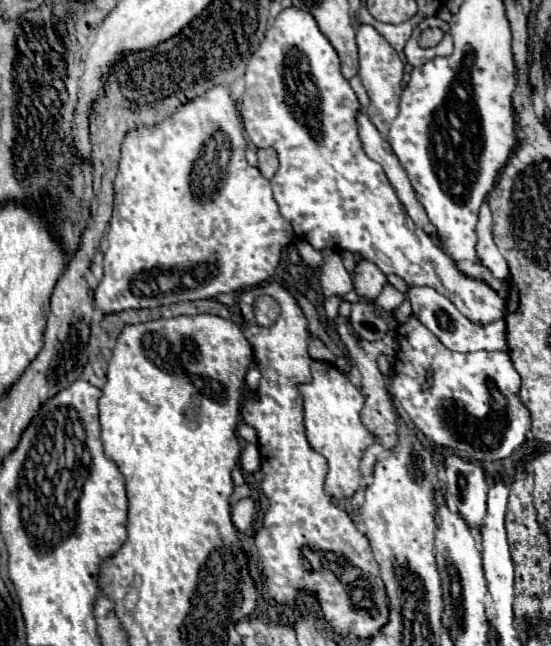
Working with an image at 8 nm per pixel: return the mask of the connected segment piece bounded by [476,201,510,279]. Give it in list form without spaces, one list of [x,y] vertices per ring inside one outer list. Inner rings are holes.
[[[484,201],[482,207],[480,207],[476,231],[478,231],[476,251],[478,251],[480,261],[492,271],[494,277],[508,279],[508,277],[510,277],[510,271],[508,271],[506,259],[502,257],[502,253],[498,251],[498,247],[496,247],[496,243],[494,243],[494,237],[492,237],[492,213],[490,213],[490,207],[488,207],[486,201]]]

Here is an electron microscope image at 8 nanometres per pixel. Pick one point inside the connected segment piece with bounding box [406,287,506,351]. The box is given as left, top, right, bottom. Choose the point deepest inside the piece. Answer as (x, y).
(437, 312)

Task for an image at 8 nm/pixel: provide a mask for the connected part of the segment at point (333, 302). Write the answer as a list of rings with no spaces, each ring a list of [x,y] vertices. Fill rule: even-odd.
[[[332,295],[332,297],[328,297],[328,299],[324,301],[324,309],[326,309],[326,315],[328,315],[330,321],[338,315],[338,305],[340,305],[340,301],[342,301],[340,295]]]

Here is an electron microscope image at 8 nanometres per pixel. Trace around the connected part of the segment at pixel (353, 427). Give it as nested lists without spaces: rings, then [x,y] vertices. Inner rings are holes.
[[[312,361],[312,383],[300,385],[304,397],[304,425],[308,443],[328,459],[328,475],[324,491],[334,499],[346,499],[356,493],[362,481],[360,461],[368,445],[376,441],[372,433],[364,427],[360,411],[364,407],[364,395],[350,379],[336,369],[336,365],[326,361]]]

